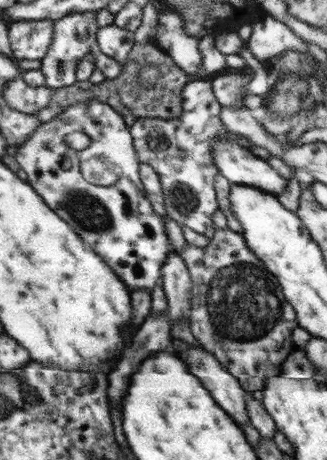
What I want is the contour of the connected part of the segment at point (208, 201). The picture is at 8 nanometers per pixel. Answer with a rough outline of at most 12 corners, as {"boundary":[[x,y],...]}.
{"boundary":[[210,78],[176,119],[130,126],[164,186],[166,216],[209,239],[218,141],[228,132]]}

